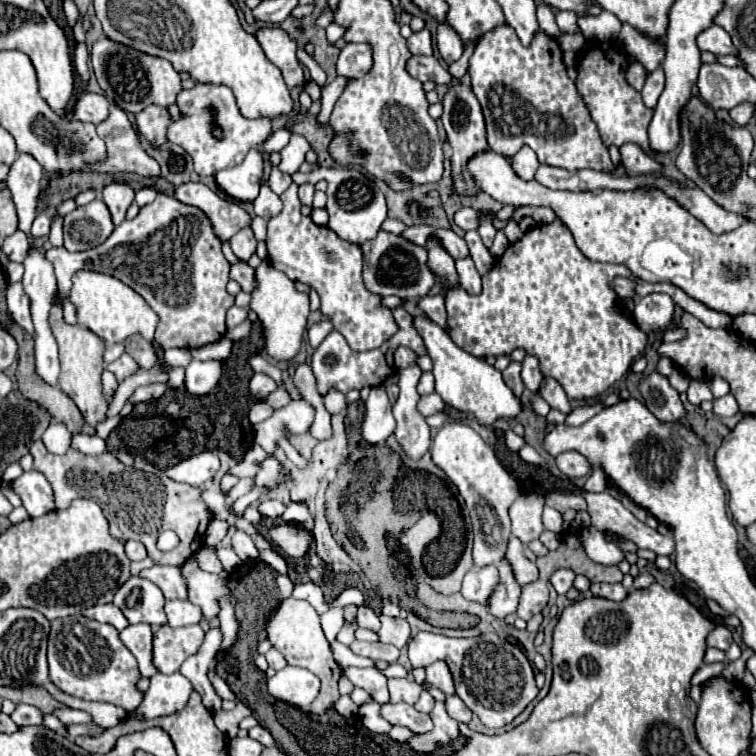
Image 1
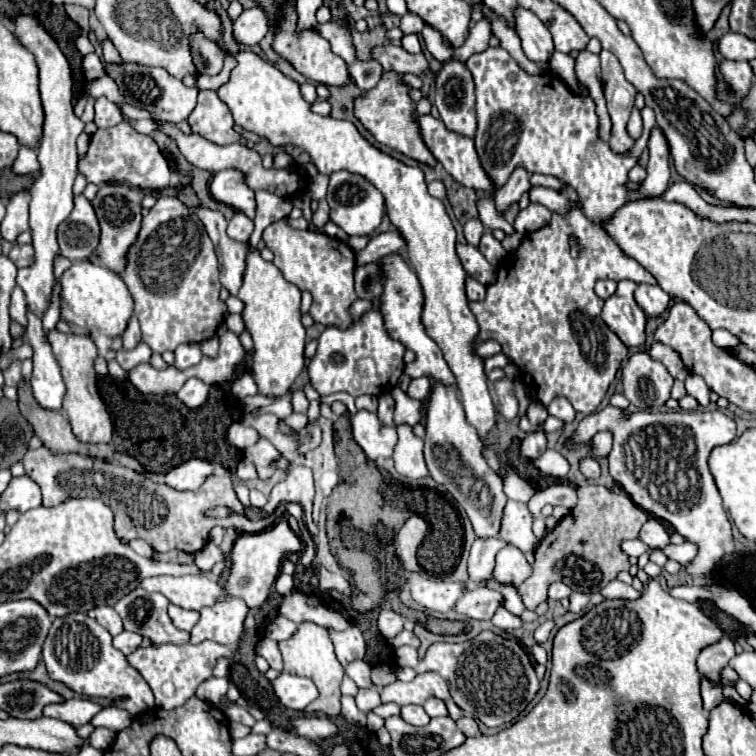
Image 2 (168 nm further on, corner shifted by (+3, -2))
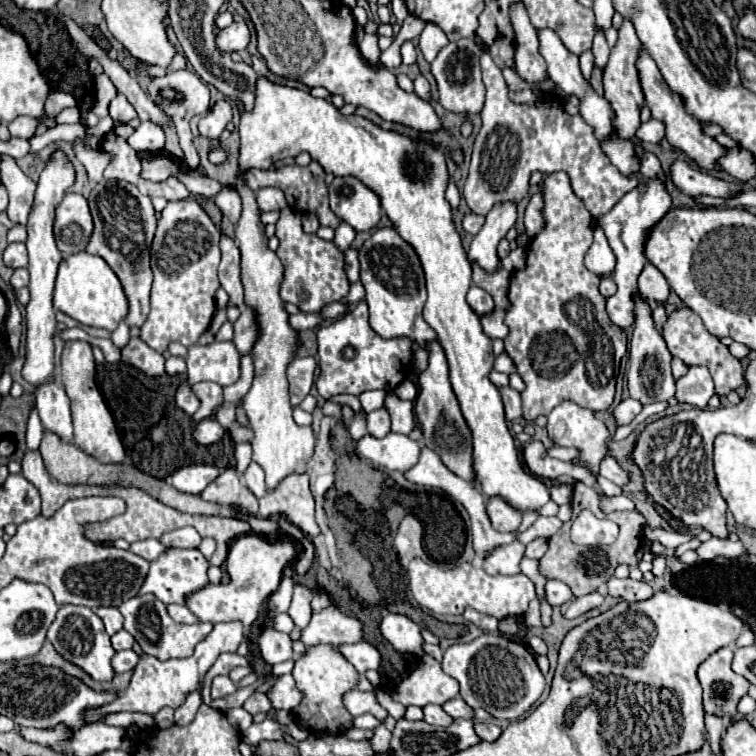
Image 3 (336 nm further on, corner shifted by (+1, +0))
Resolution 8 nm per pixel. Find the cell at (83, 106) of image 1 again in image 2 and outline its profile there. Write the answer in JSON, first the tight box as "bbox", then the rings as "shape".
{"bbox":[94,98,122,128],"shape":[[[98,98],[94,104],[94,110],[96,110],[94,124],[98,128],[110,128],[110,126],[116,126],[118,122],[122,122],[122,114],[120,114],[118,106],[106,98]]]}

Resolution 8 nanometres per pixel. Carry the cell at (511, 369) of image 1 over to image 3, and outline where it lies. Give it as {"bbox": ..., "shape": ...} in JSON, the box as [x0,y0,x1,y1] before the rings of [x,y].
{"bbox":[500,388,522,420],"shape":[[[500,388],[502,394],[502,402],[504,402],[504,410],[506,410],[506,420],[516,420],[522,416],[522,398],[520,392],[512,390],[512,388]]]}

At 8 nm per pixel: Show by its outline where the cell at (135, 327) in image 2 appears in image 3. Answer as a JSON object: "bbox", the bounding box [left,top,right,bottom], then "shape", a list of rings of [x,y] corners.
{"bbox":[86,180,156,326],"shape":[[[100,180],[94,184],[90,198],[90,214],[94,218],[94,232],[86,246],[88,254],[96,254],[106,260],[106,264],[118,276],[124,294],[128,298],[128,326],[142,326],[150,312],[150,288],[152,288],[152,268],[150,268],[150,248],[156,232],[156,216],[152,202],[134,184],[126,180]]]}

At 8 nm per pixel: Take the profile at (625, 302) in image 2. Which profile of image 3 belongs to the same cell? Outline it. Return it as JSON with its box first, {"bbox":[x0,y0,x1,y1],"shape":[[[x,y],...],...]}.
{"bbox":[590,178,672,330],"shape":[[[648,178],[642,182],[642,186],[636,186],[632,192],[628,192],[618,206],[614,206],[608,214],[602,214],[600,218],[592,218],[590,226],[600,226],[608,238],[610,248],[614,250],[618,264],[614,270],[614,282],[618,284],[618,292],[606,300],[606,310],[610,320],[620,326],[622,330],[630,328],[634,324],[634,314],[630,314],[630,290],[636,290],[638,274],[642,272],[642,266],[648,262],[644,254],[644,244],[652,232],[652,228],[664,218],[664,214],[672,208],[670,194],[662,182],[656,178]]]}

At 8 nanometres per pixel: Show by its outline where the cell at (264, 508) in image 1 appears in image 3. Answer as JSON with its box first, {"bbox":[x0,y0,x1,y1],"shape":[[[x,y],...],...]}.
{"bbox":[242,462,266,498],"shape":[[[252,462],[252,464],[244,470],[242,478],[244,478],[246,486],[248,486],[258,498],[262,498],[262,496],[266,494],[266,486],[264,486],[264,470],[262,470],[262,466],[258,466],[256,462]]]}

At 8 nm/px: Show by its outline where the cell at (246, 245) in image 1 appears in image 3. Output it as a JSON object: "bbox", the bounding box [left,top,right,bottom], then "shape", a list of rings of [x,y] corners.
{"bbox":[214,186,242,224],"shape":[[[224,186],[216,196],[214,196],[216,206],[222,210],[222,214],[234,224],[238,222],[238,214],[242,212],[242,202],[238,192],[232,186]]]}

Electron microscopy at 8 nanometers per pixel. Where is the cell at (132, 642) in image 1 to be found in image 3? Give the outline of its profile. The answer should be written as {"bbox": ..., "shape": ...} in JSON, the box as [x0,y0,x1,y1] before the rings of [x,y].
{"bbox":[112,630,134,650],"shape":[[[120,630],[120,632],[116,632],[116,634],[112,636],[112,646],[114,646],[114,650],[126,650],[126,648],[132,648],[132,644],[134,644],[134,638],[132,638],[132,634],[128,634],[126,630]]]}

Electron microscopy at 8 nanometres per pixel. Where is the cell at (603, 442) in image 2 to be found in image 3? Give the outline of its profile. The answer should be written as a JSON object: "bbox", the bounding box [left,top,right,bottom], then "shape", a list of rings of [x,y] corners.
{"bbox":[614,398,642,426],"shape":[[[626,398],[626,400],[622,400],[618,406],[616,406],[616,410],[614,410],[614,416],[616,416],[616,420],[618,420],[618,424],[622,426],[622,424],[628,424],[636,414],[640,414],[642,412],[642,402],[638,402],[638,400],[634,400],[634,398]]]}

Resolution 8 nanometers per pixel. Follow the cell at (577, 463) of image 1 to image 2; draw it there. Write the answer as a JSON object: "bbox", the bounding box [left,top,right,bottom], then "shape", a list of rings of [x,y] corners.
{"bbox":[580,456,600,478],"shape":[[[586,456],[580,460],[580,472],[584,474],[584,478],[598,478],[600,476],[600,464],[596,458]]]}

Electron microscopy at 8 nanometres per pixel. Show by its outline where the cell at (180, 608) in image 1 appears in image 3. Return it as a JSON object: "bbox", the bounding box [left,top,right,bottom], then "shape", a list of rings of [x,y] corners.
{"bbox":[166,604,198,624],"shape":[[[168,604],[166,610],[168,610],[168,614],[170,614],[176,622],[182,622],[182,624],[194,624],[194,622],[198,622],[198,618],[194,618],[194,614],[188,610],[188,606]]]}

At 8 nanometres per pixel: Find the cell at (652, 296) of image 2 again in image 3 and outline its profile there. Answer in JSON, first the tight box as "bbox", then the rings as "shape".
{"bbox":[638,262,670,302],"shape":[[[650,262],[638,276],[638,290],[640,294],[646,294],[646,300],[656,300],[656,302],[664,302],[670,294],[670,286],[664,274]]]}

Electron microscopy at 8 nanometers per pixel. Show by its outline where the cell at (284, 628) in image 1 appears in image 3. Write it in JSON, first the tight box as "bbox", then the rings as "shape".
{"bbox":[292,646,360,734],"shape":[[[314,646],[310,648],[302,658],[294,664],[294,680],[298,690],[302,692],[302,702],[292,710],[296,722],[314,734],[344,734],[348,728],[352,728],[352,714],[346,710],[342,696],[356,688],[360,674],[354,670],[338,650],[332,646]]]}

